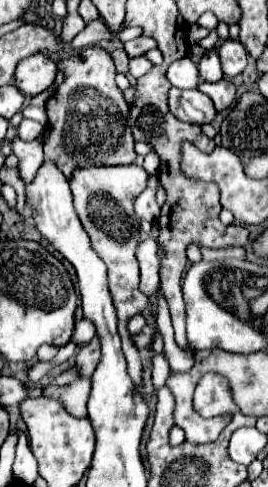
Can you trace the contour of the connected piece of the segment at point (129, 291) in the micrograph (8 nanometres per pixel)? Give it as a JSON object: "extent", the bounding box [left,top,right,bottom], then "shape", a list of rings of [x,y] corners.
{"extent":[69,165,151,389],"shape":[[[137,165],[77,167],[69,179],[79,221],[91,239],[93,251],[107,265],[109,289],[111,289],[111,297],[117,309],[117,319],[119,319],[123,355],[127,359],[127,373],[133,379],[135,389],[143,389],[143,365],[139,359],[139,351],[133,345],[131,333],[127,331],[127,321],[137,313],[145,313],[151,307],[151,301],[147,295],[139,291],[139,263],[137,263],[135,251],[137,251],[137,245],[141,243],[141,231],[133,211],[133,203],[139,197],[139,193],[145,191],[147,179],[149,175],[145,173],[145,169]]]}

